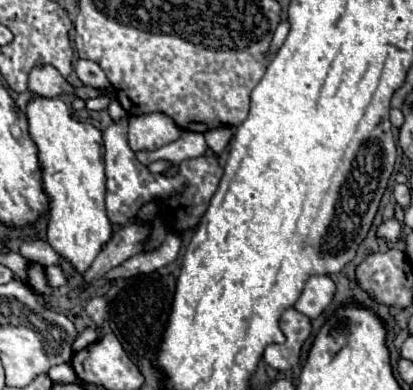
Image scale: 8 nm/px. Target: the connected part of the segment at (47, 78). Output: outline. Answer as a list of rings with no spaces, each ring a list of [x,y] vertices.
[[[37,65],[37,67],[33,67],[31,73],[29,73],[27,87],[29,87],[31,93],[41,95],[41,97],[55,97],[55,95],[61,95],[61,93],[75,93],[81,99],[89,99],[89,97],[83,97],[85,87],[73,89],[61,77],[61,73],[55,67],[49,67],[49,65]]]

